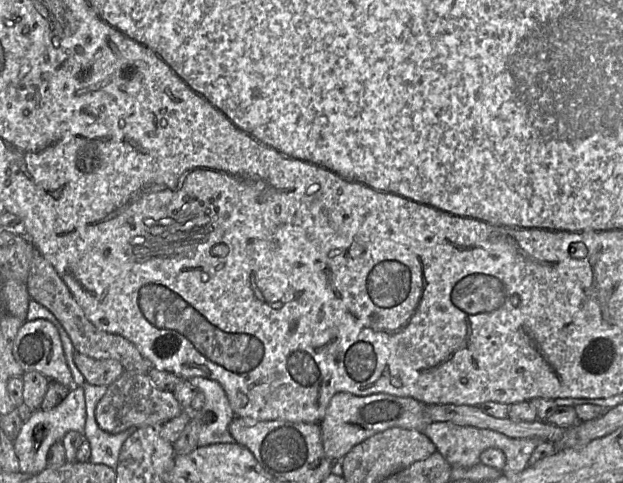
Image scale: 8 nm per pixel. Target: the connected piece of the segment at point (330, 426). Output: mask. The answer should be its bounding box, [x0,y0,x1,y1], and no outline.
[319,392,431,461]

